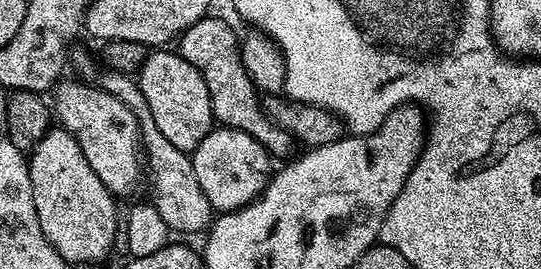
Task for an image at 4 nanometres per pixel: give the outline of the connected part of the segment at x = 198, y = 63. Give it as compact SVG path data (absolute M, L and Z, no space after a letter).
M206 17L195 21L179 36L179 53L207 81L207 93L211 97L211 109L214 120L220 126L234 127L248 135L254 135L262 143L270 156L285 155L295 147L293 136L288 135L282 127L277 127L269 119L269 114L261 108L262 96L257 86L247 75L241 60L241 44L239 35L233 32L233 27L225 19Z

